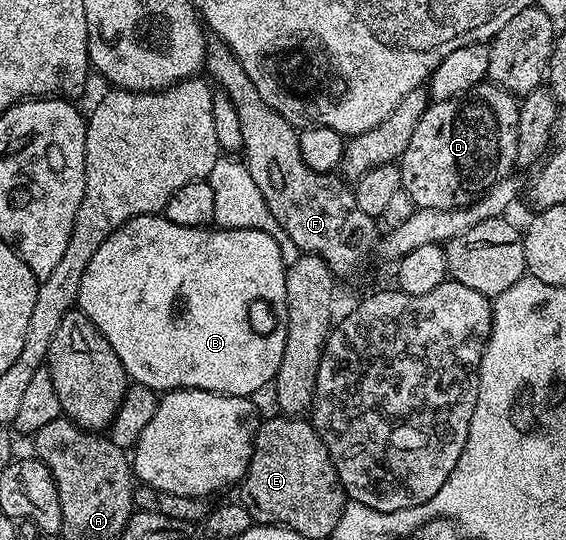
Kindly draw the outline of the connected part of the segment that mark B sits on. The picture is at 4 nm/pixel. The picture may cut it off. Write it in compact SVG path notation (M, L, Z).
M143 214L121 224L94 252L86 272L82 272L82 288L78 309L96 325L98 332L106 336L110 348L118 352L124 370L132 382L140 382L157 392L170 390L205 390L230 396L256 396L264 385L271 383L282 364L282 352L286 348L288 309L286 308L286 276L288 271L282 260L282 252L274 240L261 230L221 230L202 226L174 224L160 214Z

